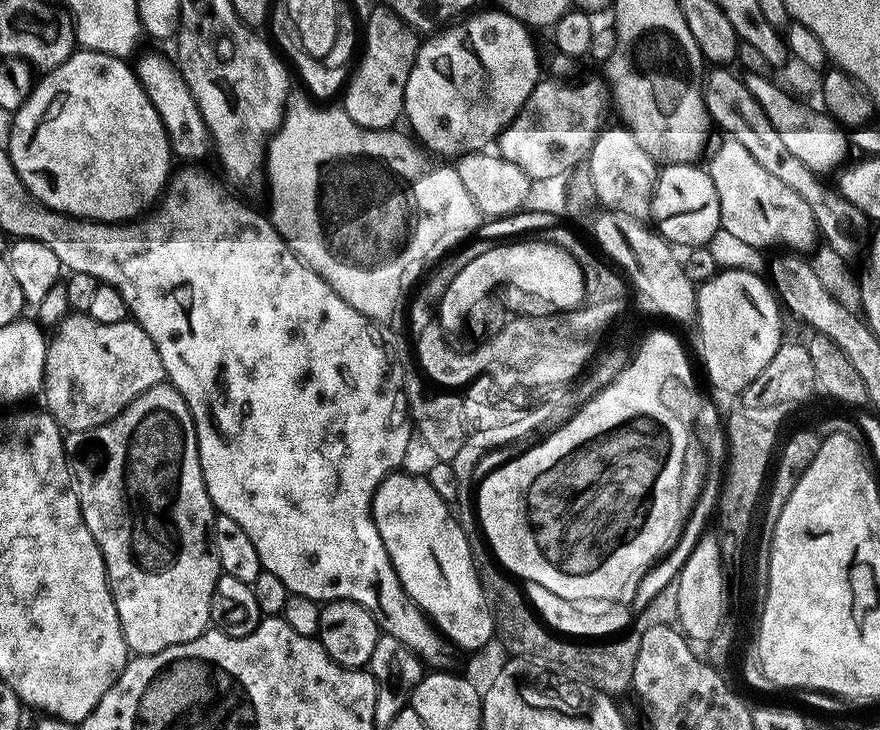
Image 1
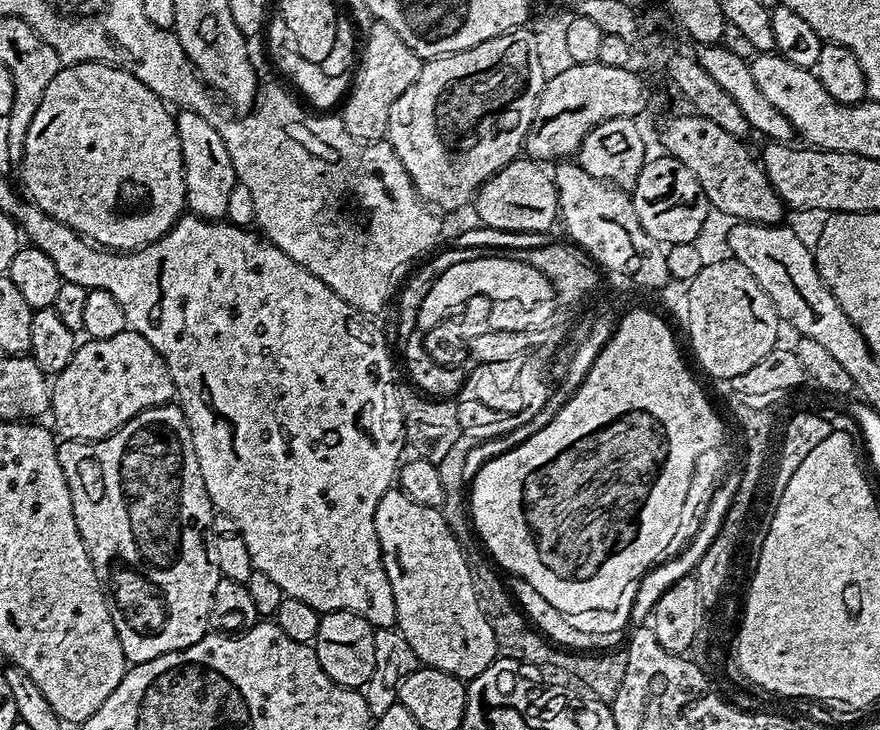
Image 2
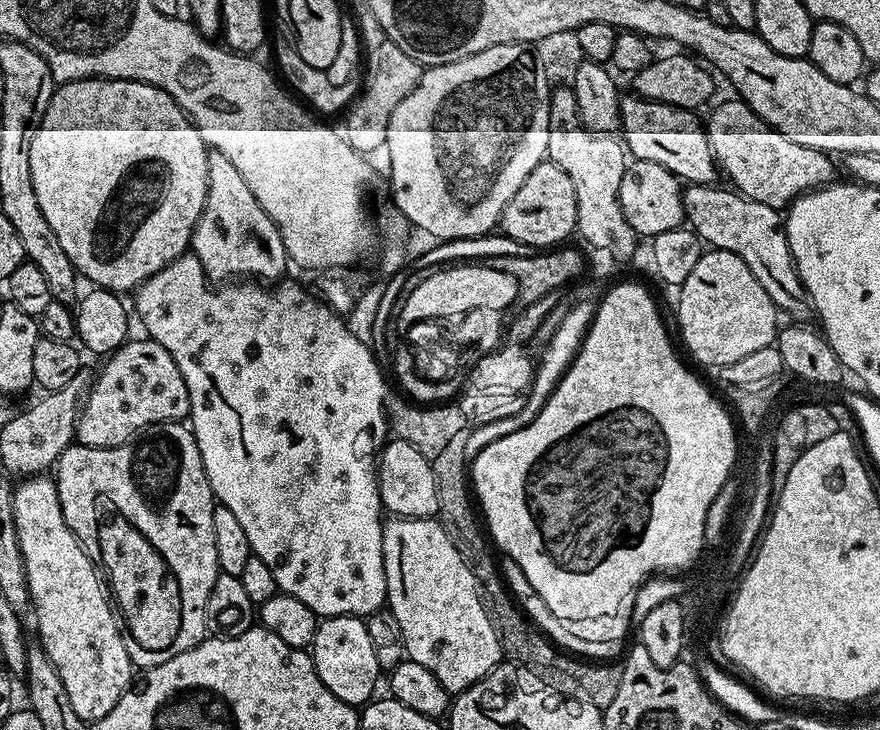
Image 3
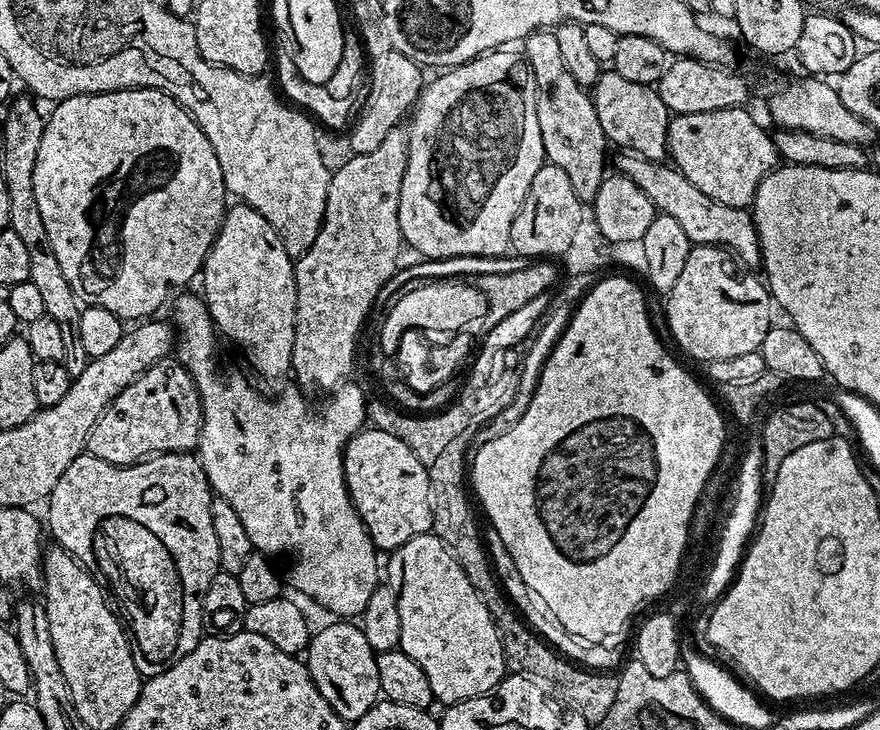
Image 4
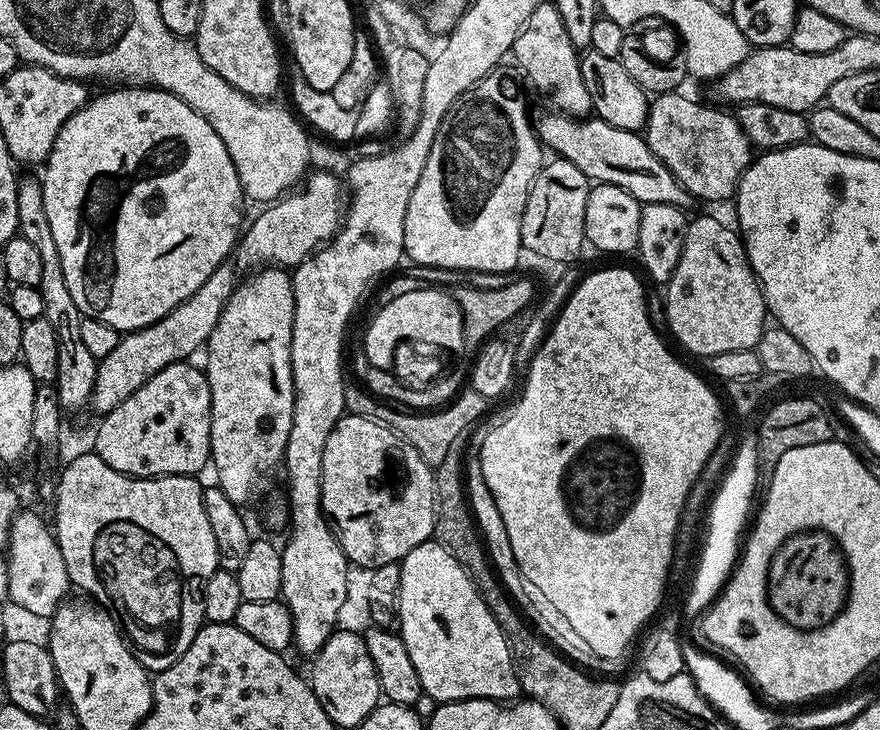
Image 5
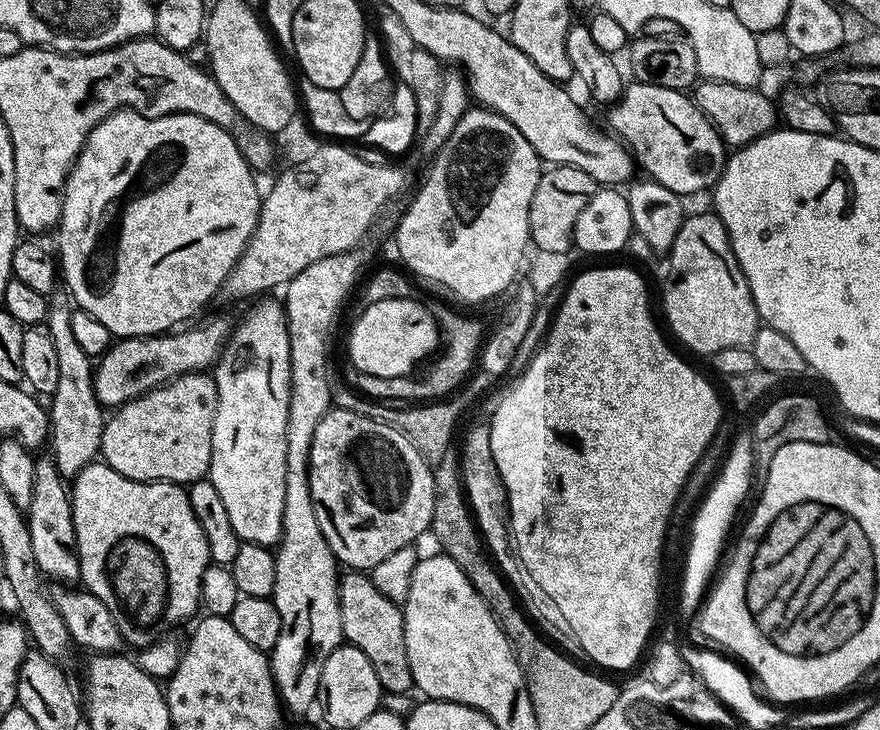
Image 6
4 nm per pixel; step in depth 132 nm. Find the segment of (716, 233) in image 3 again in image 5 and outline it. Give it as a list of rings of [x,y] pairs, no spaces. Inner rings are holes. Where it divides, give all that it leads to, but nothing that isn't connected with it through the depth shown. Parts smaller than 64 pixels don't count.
[[[548,110],[548,113],[546,113],[540,121],[538,119],[535,121],[534,127],[541,145],[543,145],[547,151],[549,148],[549,150],[552,151],[552,154],[555,154],[557,157],[574,162],[574,166],[578,166],[578,170],[582,170],[582,174],[586,174],[589,181],[595,182],[596,184],[609,184],[610,186],[618,186],[619,188],[625,189],[633,198],[635,198],[636,201],[640,202],[641,205],[653,204],[654,202],[664,202],[666,205],[677,205],[678,207],[685,209],[686,207],[689,207],[688,204],[692,202],[692,197],[686,189],[677,182],[671,170],[666,167],[666,165],[658,159],[651,150],[649,150],[647,139],[637,132],[618,130],[618,126],[610,126],[610,122],[606,122],[599,118],[573,118],[571,116],[567,116],[565,112],[557,112],[555,110]]]

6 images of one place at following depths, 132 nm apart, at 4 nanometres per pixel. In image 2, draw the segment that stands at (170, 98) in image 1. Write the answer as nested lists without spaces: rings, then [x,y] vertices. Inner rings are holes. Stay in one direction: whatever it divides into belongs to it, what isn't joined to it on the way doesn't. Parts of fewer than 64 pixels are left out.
[[[180,110],[175,113],[178,142],[184,163],[184,191],[187,209],[195,216],[206,220],[220,220],[228,212],[228,199],[238,188],[234,162],[226,150],[226,142],[220,136],[220,129],[211,124],[207,115]]]

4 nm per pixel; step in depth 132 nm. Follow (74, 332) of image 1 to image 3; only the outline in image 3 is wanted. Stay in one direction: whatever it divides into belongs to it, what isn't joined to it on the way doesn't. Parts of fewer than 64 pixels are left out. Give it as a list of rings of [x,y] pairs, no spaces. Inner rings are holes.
[[[151,338],[129,339],[107,357],[100,377],[78,412],[75,439],[91,448],[127,444],[145,428],[180,422],[189,415],[186,382],[170,354]]]

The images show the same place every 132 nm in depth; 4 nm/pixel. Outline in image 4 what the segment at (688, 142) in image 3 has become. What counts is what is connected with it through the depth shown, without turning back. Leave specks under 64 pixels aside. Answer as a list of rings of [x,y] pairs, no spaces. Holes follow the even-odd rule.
[[[611,70],[601,71],[600,76],[591,89],[590,95],[594,106],[598,110],[598,122],[602,122],[602,130],[609,145],[618,149],[627,150],[629,153],[635,153],[642,159],[652,161],[663,161],[668,156],[668,122],[670,113],[668,107],[662,102],[662,98],[656,93],[655,87],[638,82],[629,82],[622,78],[622,74]]]

